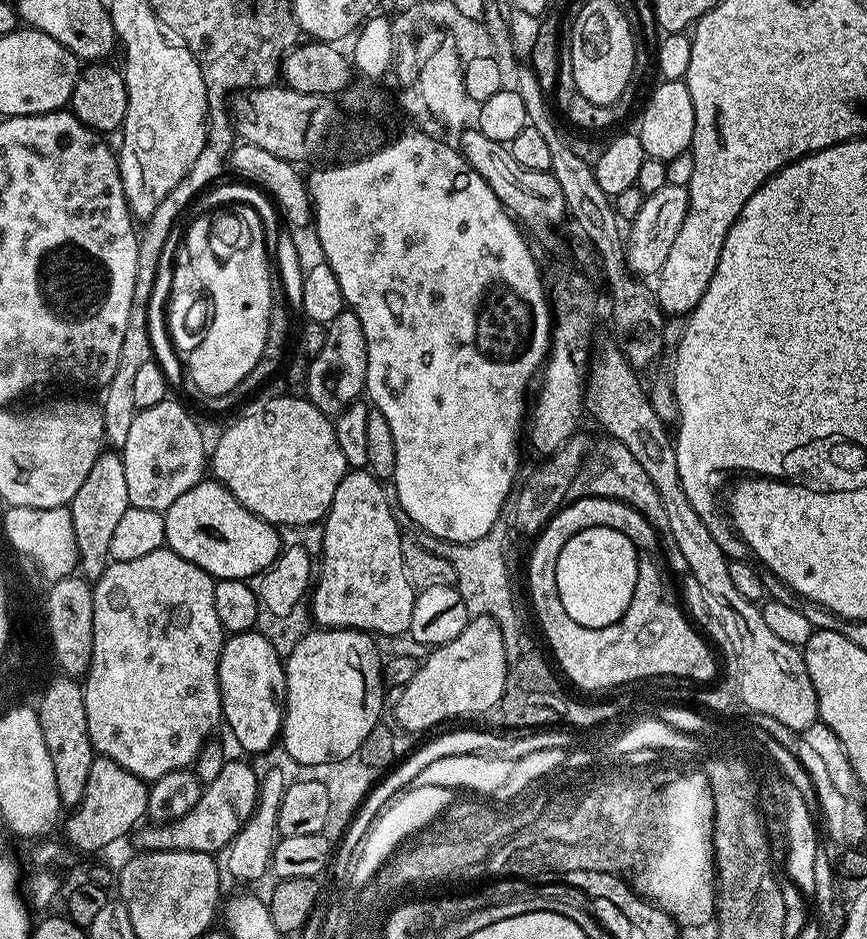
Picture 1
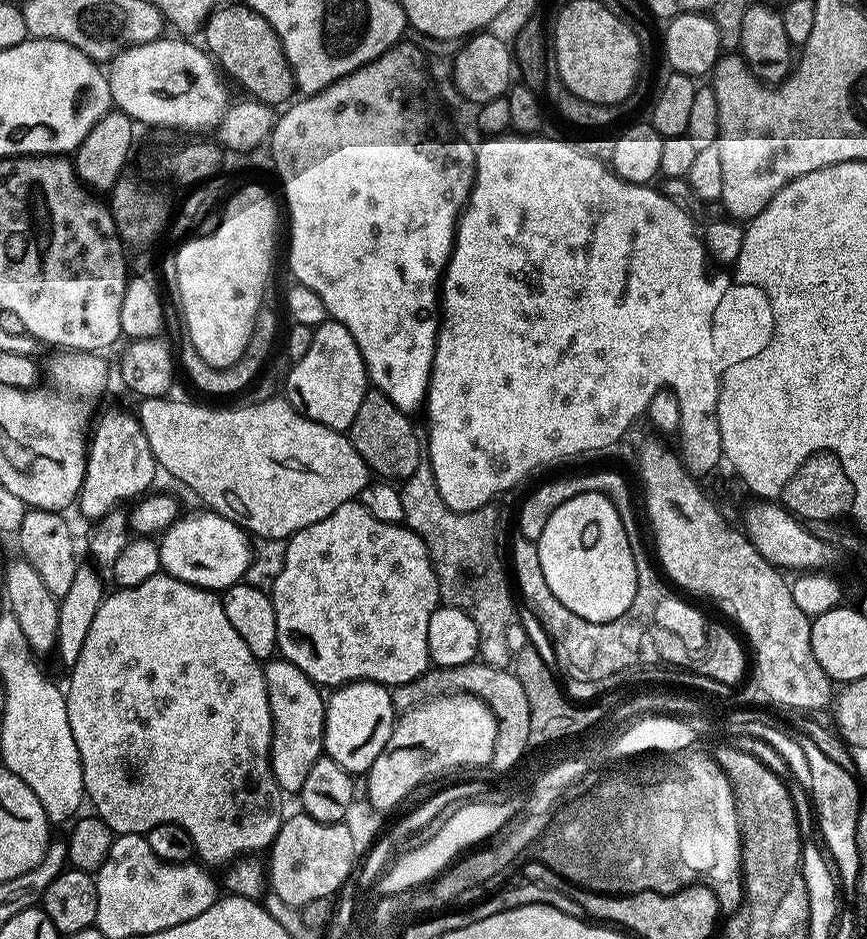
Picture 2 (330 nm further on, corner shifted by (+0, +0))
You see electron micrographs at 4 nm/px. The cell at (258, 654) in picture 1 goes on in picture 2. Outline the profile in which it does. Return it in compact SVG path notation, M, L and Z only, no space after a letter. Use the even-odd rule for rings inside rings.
M273 658L263 665L266 694L272 715L270 767L272 779L282 793L299 793L311 767L324 752L324 706L321 689L298 666L283 658Z

